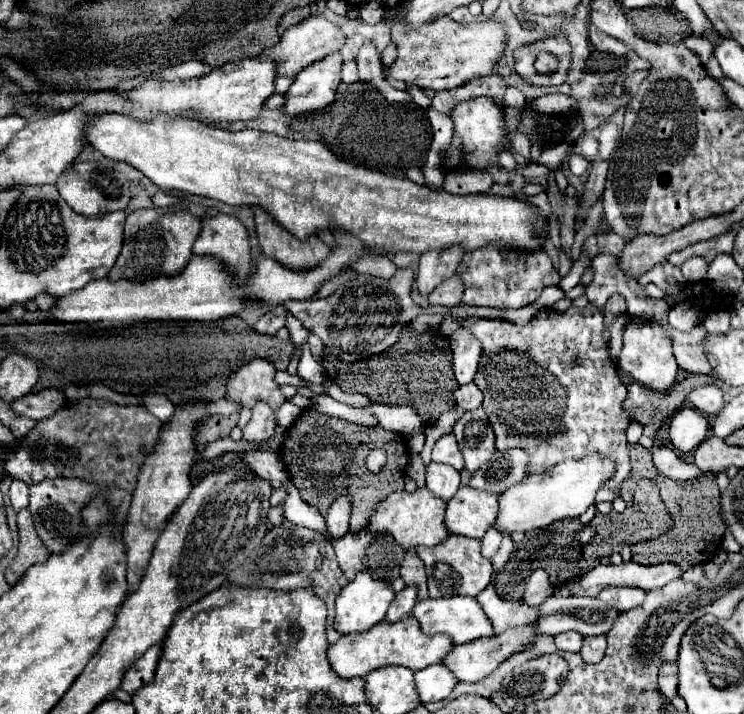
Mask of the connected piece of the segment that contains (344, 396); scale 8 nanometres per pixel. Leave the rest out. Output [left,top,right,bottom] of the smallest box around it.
[327,382,369,408]

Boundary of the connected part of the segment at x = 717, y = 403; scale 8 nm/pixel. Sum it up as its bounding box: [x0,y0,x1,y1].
[687,384,725,416]

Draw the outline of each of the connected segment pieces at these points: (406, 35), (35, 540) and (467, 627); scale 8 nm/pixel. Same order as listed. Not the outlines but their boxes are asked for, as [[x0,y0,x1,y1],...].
[[389,16,505,90],[5,508,49,586],[411,596,493,644]]

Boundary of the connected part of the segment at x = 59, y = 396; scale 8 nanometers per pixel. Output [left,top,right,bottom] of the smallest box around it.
[13,388,67,420]

